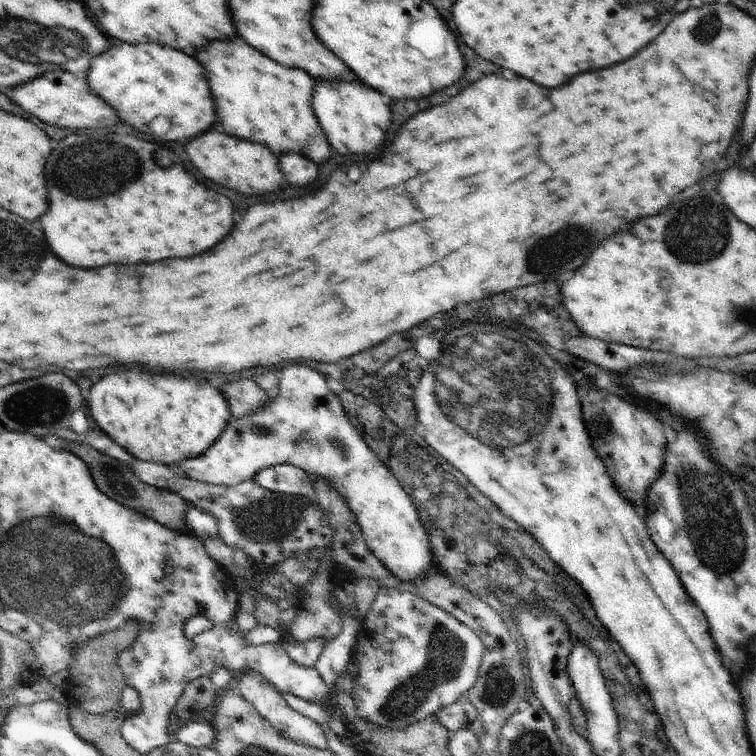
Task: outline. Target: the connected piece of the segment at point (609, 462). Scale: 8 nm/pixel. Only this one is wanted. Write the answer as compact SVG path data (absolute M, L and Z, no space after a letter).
M600 390L588 392L582 406L582 418L588 428L592 446L600 456L602 464L608 468L608 476L612 476L616 490L622 492L626 500L642 504L646 500L650 484L660 478L660 472L664 468L666 436L662 424L658 420L654 422L654 416L650 416L648 410L642 410L632 402Z

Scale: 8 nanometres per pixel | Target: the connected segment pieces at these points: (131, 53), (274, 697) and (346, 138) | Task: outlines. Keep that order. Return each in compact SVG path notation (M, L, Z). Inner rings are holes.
M154 43L112 46L91 60L87 81L94 94L111 104L126 124L136 130L140 128L140 132L152 136L152 120L166 118L170 122L170 130L158 136L162 142L192 140L216 127L216 106L204 68L198 64L197 58L172 48Z
M254 671L255 674L251 675L248 672L243 672L242 680L238 687L238 692L256 709L256 712L266 720L273 724L274 728L280 732L285 739L296 741L297 743L305 744L306 746L316 747L319 749L327 748L328 735L324 729L311 718L296 712L291 706L288 706L284 697L276 690L270 682Z
M334 81L316 85L312 106L328 142L332 144L332 148L338 154L372 154L382 148L382 144L386 140L386 130L390 128L392 114L390 114L390 108L380 100L380 94L366 83L358 84L356 81L351 83Z

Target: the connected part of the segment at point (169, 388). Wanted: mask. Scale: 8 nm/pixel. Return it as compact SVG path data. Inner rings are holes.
M122 372L104 376L86 394L87 408L96 424L135 459L178 464L200 456L212 446L232 414L224 396L206 380L180 376L152 376Z

